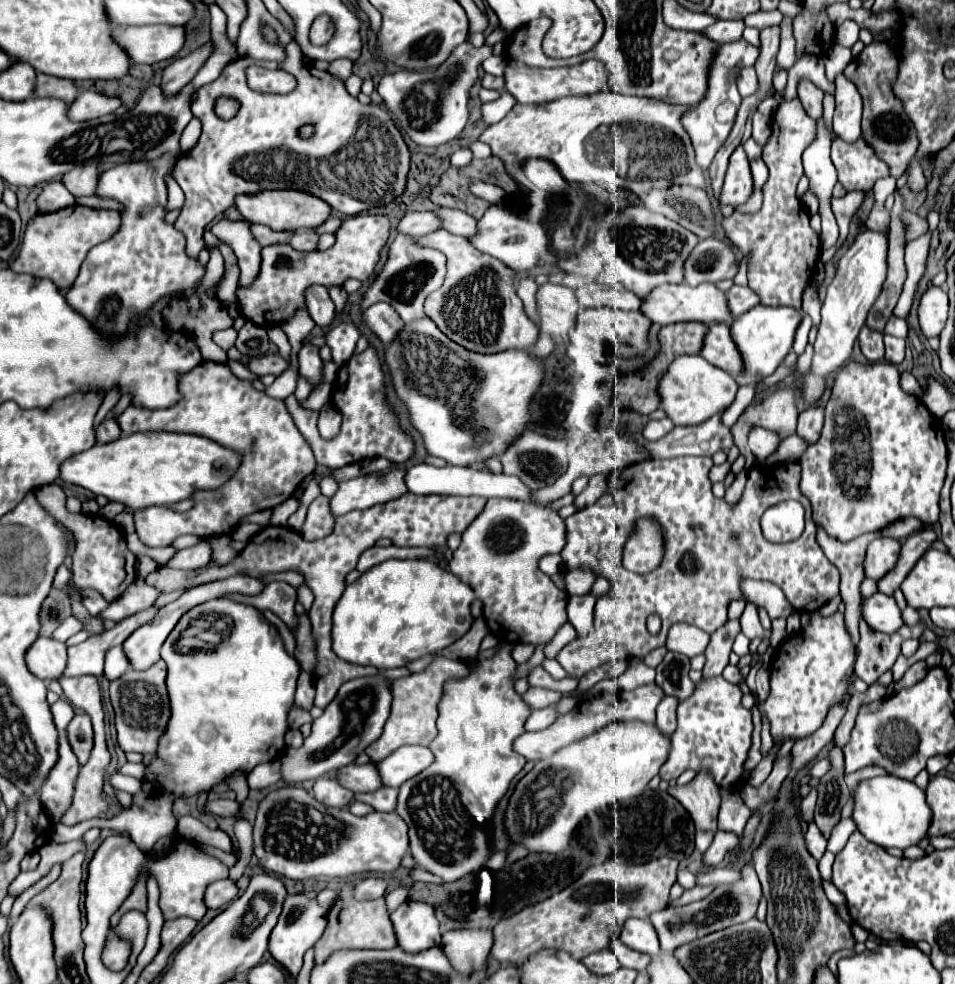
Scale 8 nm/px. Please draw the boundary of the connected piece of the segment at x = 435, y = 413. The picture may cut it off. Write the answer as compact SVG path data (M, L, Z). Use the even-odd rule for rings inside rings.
M429 318L405 322L399 338L385 348L383 362L389 370L395 394L407 408L409 422L421 434L427 452L457 466L483 462L503 452L503 448L507 448L507 444L531 422L529 404L543 380L543 366L539 360L531 358L529 352L507 350L491 356L467 352L447 340L447 336L443 336Z

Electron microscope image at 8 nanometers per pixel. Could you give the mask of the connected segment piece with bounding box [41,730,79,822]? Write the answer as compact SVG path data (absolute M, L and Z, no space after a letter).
M67 730L59 732L57 750L59 750L59 758L57 758L55 766L49 770L47 780L43 782L43 788L41 788L43 806L53 822L59 822L63 812L71 806L75 780L79 774L79 762L75 760L75 754L71 752L69 740L67 740Z

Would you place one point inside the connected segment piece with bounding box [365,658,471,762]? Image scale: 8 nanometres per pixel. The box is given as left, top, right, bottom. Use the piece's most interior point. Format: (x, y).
(415, 699)

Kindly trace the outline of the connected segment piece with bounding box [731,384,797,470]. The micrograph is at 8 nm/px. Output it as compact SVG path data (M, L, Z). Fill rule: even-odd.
M791 384L791 386L787 386L787 388L783 388L783 390L775 392L775 394L771 394L763 404L759 404L759 406L749 406L749 408L741 414L741 418L739 418L737 424L731 428L731 432L733 432L735 444L739 446L739 450L741 450L741 452L749 452L744 454L746 458L746 470L758 464L755 456L750 451L747 451L749 426L755 424L755 426L765 428L765 430L771 430L771 432L775 432L781 440L785 440L787 436L795 434L795 424L797 424L797 406L795 406L795 404L797 404L797 388L795 388L795 384Z

